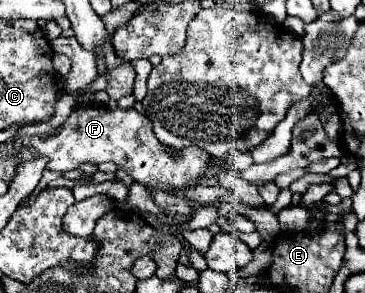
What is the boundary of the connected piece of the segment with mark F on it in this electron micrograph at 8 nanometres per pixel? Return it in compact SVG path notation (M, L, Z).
M79 106L71 112L71 116L65 120L61 132L53 138L41 140L39 136L25 138L21 146L29 146L39 154L47 154L49 170L75 170L77 164L83 162L107 162L113 160L121 170L125 170L135 182L143 186L151 186L151 196L157 206L163 206L167 210L175 210L179 214L191 214L191 206L195 206L193 200L173 196L173 188L185 188L195 186L197 178L203 178L207 166L209 166L209 154L201 150L199 146L191 146L181 150L181 156L175 158L169 154L169 148L163 146L155 134L153 126L147 116L139 114L135 108L131 110L109 110L109 108L97 108L97 106Z

